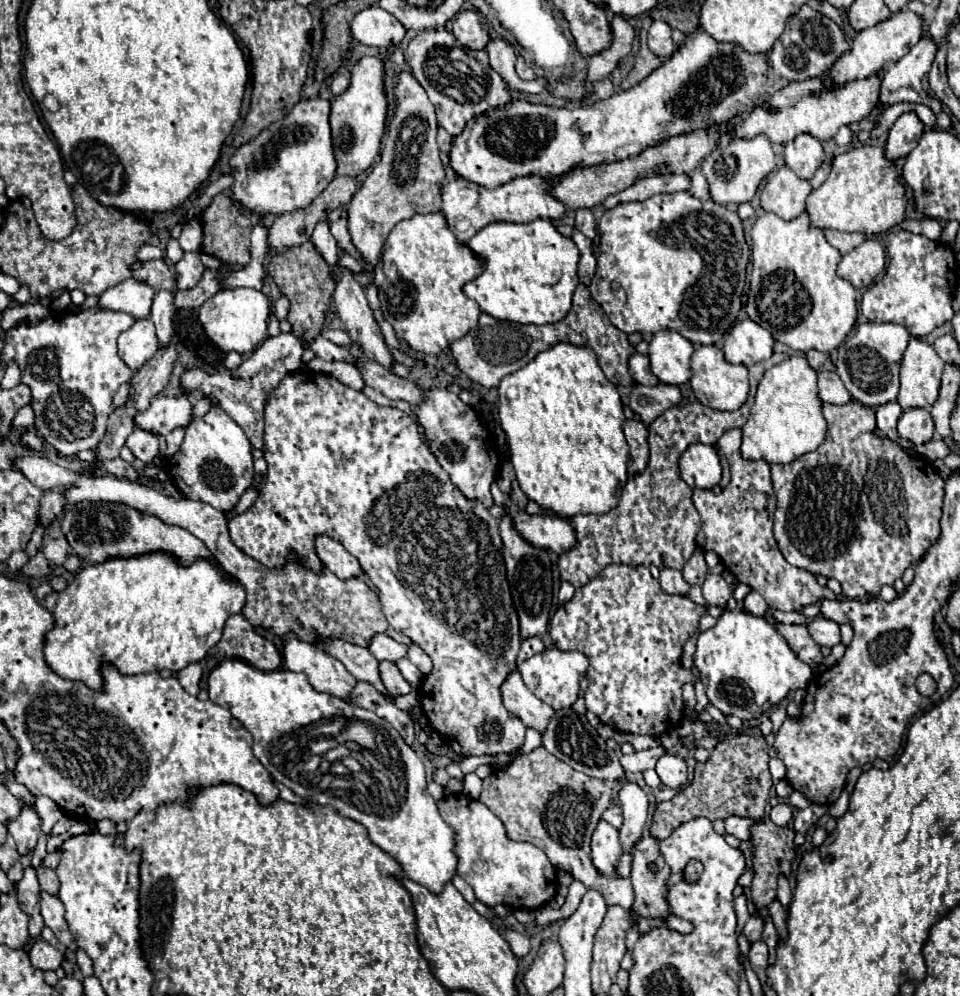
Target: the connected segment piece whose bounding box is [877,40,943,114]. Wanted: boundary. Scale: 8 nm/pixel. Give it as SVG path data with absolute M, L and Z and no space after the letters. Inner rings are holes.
M919 40L901 60L889 64L889 66L879 74L879 78L881 78L881 88L879 88L877 108L883 110L885 106L891 106L891 104L897 104L897 102L919 102L919 104L929 106L935 114L941 112L941 110L943 110L943 104L941 104L937 98L927 96L927 92L921 88L921 80L923 80L923 76L931 70L933 58L935 58L935 44L933 44L933 40Z

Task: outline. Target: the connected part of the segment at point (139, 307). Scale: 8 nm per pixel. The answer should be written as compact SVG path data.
M127 278L99 296L99 306L107 310L121 310L133 318L147 318L155 290L147 282Z

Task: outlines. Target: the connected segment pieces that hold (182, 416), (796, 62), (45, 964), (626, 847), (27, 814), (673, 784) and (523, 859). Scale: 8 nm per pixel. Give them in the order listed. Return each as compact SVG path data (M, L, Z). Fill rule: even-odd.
M185 394L181 396L155 396L149 408L135 416L135 426L157 436L167 436L173 428L191 422L191 404Z
M803 4L799 12L789 16L785 24L785 32L773 44L769 52L769 64L777 76L787 78L791 82L803 82L807 78L823 76L835 64L835 60L847 50L849 44L841 28L833 20L823 16L819 10L813 10L807 4Z
M35 936L31 940L33 940L33 944L29 950L29 958L31 958L31 964L35 968L47 972L47 970L57 970L63 966L65 956L55 946L45 942L41 936Z
M621 780L619 802L623 808L623 826L619 830L619 838L623 844L623 856L617 868L617 876L629 876L631 872L631 848L643 836L645 822L647 822L647 792L639 788L635 782Z
M23 804L21 814L17 818L11 818L5 822L9 836L15 840L19 854L27 854L35 848L37 838L41 834L41 818L35 810L35 806Z
M663 754L655 764L655 772L667 788L679 788L687 782L685 760L673 754Z
M447 796L439 800L443 820L455 830L459 856L457 874L473 888L479 902L487 906L505 904L509 908L537 910L557 892L557 872L545 852L529 842L513 842L505 834L503 822L479 800L467 796Z

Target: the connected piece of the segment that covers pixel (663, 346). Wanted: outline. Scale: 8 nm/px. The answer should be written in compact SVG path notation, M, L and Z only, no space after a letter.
M675 330L657 332L649 342L649 354L647 354L651 362L651 374L657 376L657 380L663 384L681 386L691 378L691 366L689 366L691 354L693 354L693 344L687 338L683 338L679 332Z

